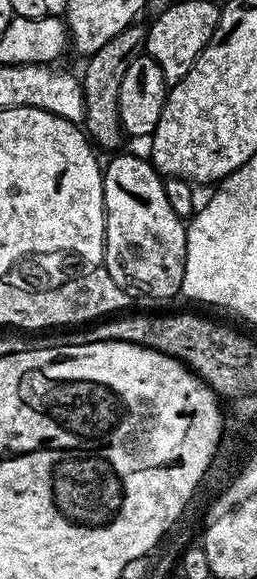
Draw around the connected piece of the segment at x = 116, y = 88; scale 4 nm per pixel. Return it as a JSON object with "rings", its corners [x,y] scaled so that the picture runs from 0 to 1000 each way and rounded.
{"rings":[[[564,41],[502,43],[494,50],[467,54],[467,60],[420,67],[420,74],[405,74],[405,81],[389,81],[389,88],[346,93],[339,105],[350,107],[339,109],[335,121],[311,126],[319,155],[327,157],[327,185],[335,187],[327,223],[354,245],[385,259],[444,257],[428,261],[459,261],[479,256],[482,231],[459,166],[498,116],[514,116],[514,109],[533,98],[556,97],[568,81],[568,54]]]}

